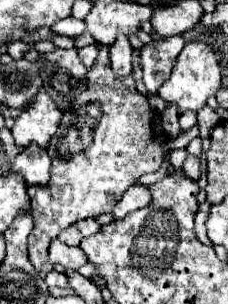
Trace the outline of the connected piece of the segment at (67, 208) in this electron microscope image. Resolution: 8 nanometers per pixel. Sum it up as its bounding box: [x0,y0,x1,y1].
[28,47,170,279]

